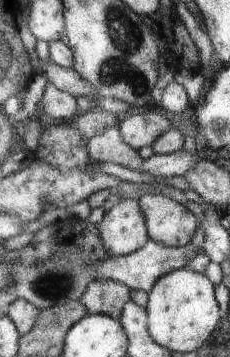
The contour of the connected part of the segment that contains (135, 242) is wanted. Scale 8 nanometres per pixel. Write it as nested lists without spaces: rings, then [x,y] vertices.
[[[121,198],[101,220],[101,240],[107,252],[118,257],[131,255],[144,247],[150,237],[147,236],[145,221],[138,199]]]

